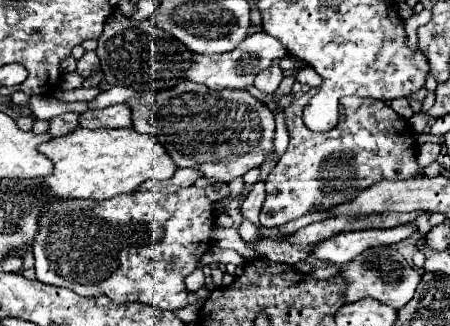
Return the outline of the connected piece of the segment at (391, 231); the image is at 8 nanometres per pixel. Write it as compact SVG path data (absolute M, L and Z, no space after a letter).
M416 224L396 226L396 228L388 228L388 230L342 232L342 234L336 234L334 238L314 244L314 248L310 250L310 256L316 260L332 262L332 264L344 264L370 246L396 244L400 240L406 240L414 230L416 230Z

